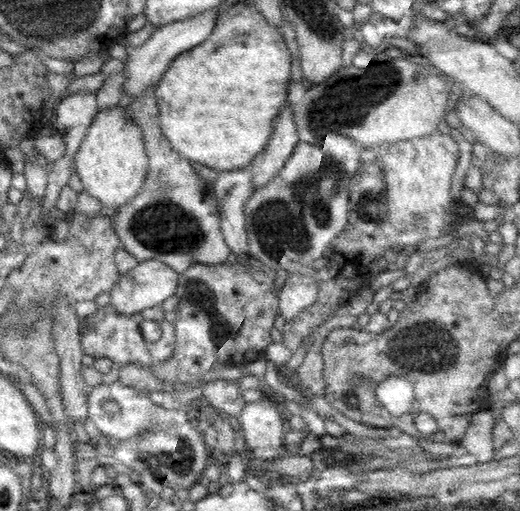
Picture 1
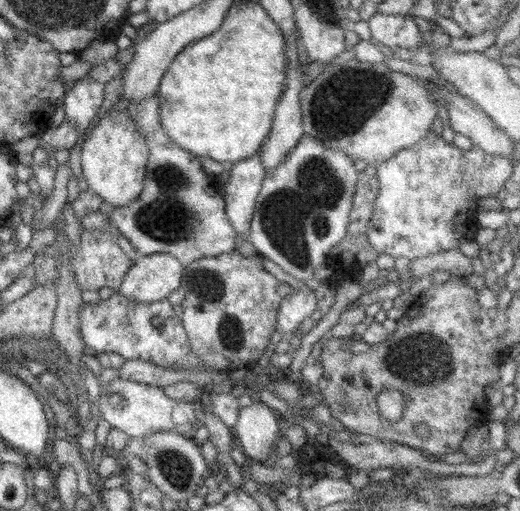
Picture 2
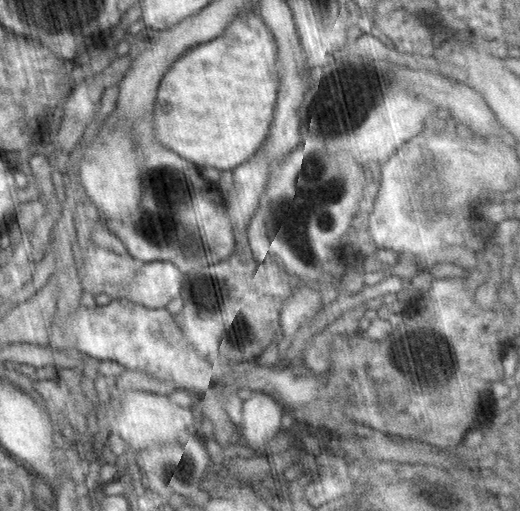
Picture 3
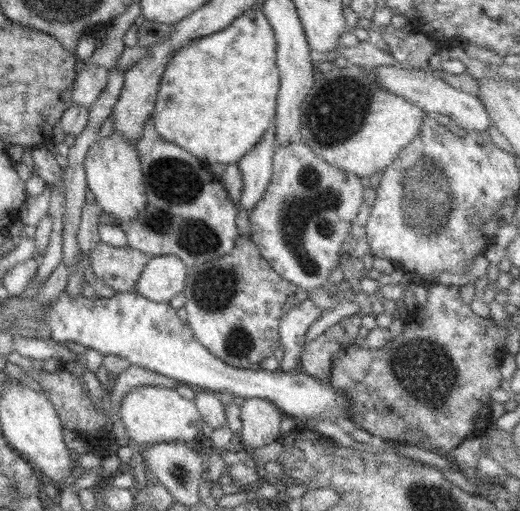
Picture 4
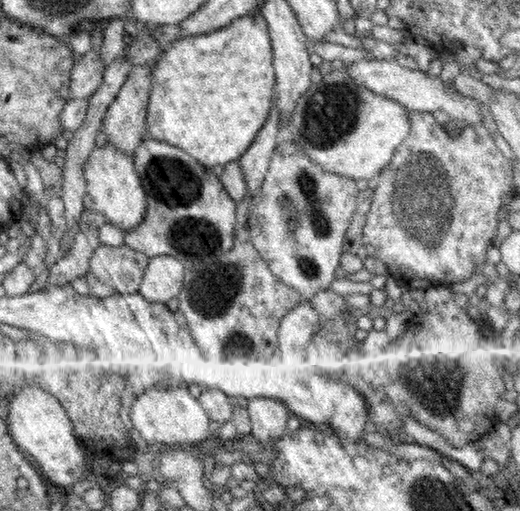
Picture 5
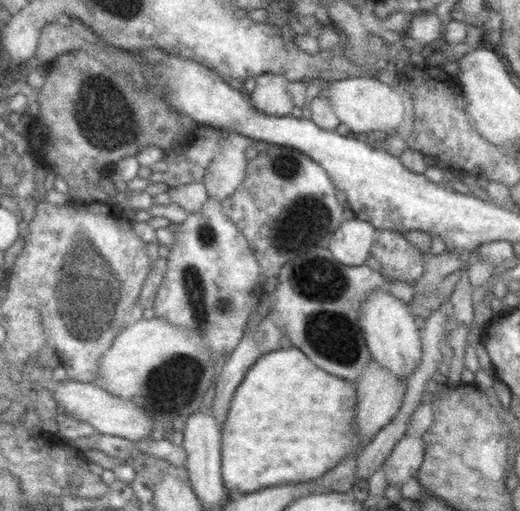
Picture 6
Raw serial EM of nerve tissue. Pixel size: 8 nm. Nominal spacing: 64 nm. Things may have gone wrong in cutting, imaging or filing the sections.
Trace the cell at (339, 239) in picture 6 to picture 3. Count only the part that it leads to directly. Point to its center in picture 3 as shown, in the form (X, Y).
(154, 285)

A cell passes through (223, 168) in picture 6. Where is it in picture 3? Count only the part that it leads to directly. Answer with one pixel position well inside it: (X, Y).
(297, 309)

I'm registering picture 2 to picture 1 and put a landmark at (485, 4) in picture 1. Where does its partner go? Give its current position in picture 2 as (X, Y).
(481, 12)

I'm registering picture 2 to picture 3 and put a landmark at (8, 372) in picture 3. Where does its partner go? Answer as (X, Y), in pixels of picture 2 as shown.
(11, 365)

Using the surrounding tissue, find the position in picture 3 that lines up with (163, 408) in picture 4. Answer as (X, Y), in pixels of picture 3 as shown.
(160, 415)

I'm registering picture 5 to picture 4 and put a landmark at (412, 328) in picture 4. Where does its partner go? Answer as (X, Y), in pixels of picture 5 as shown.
(408, 328)

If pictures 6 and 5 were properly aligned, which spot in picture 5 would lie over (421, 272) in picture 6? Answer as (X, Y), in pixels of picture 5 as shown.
(94, 257)

